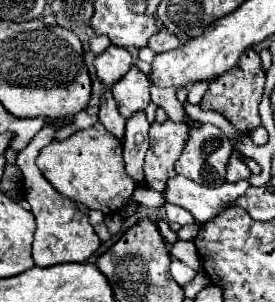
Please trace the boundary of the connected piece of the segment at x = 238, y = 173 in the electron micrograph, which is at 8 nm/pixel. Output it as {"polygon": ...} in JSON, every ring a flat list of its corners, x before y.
{"polygon":[[234,151,228,161,228,167,226,167,226,181,234,183,238,179,248,179,251,175,248,165,242,161,242,155,238,151]]}

